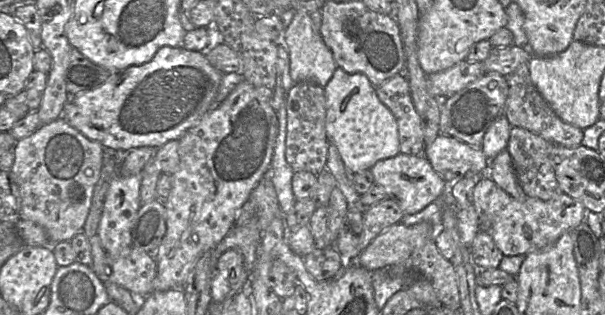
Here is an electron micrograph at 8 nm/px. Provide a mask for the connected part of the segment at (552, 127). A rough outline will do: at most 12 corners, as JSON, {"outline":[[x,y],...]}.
{"outline":[[528,63],[504,76],[511,127],[574,148],[583,130],[562,121],[533,85]]}

